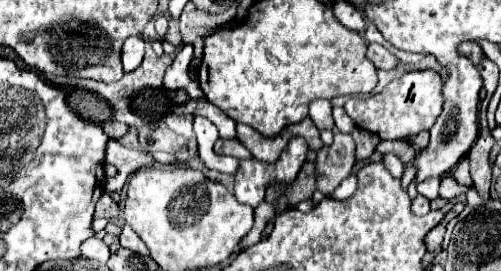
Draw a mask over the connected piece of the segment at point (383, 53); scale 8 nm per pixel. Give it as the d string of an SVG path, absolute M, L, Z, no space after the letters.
M369 43L366 56L376 68L383 70L394 68L398 62L392 53L377 43Z

